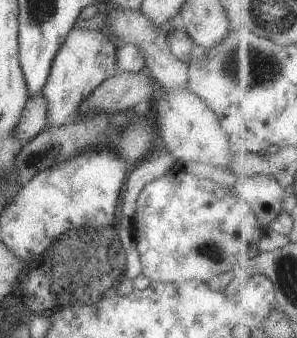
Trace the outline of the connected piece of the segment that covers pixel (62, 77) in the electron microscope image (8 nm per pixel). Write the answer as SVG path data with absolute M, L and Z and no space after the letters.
M76 23L68 30L64 42L52 56L48 76L42 88L46 100L46 127L62 126L100 82L116 75L115 50L113 41L106 38L100 30L79 28Z

